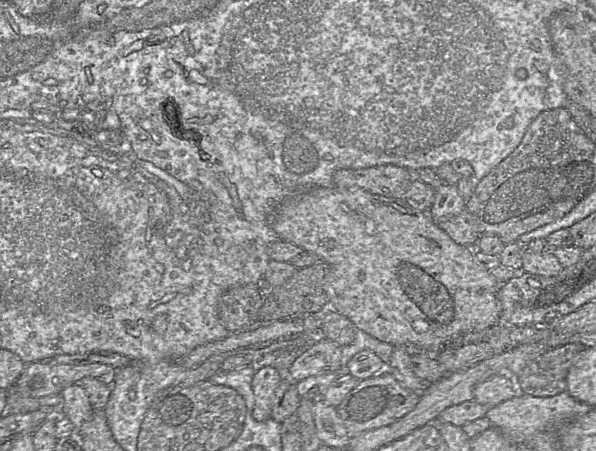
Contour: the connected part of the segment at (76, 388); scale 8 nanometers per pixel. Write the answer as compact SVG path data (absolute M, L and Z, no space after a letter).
M79 383L65 388L58 396L61 416L67 417L76 431L91 418L93 408L88 396Z

